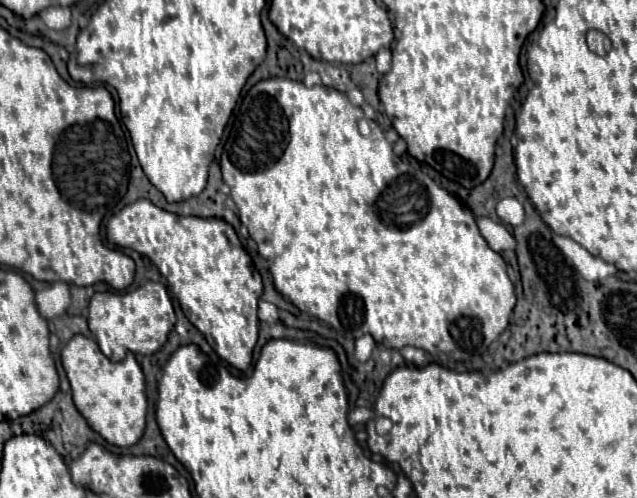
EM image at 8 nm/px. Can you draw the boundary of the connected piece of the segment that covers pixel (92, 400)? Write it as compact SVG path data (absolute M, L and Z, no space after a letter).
M76 334L62 350L62 364L68 374L76 408L88 424L114 446L132 446L146 428L146 380L134 354L120 362L108 360L94 338Z

